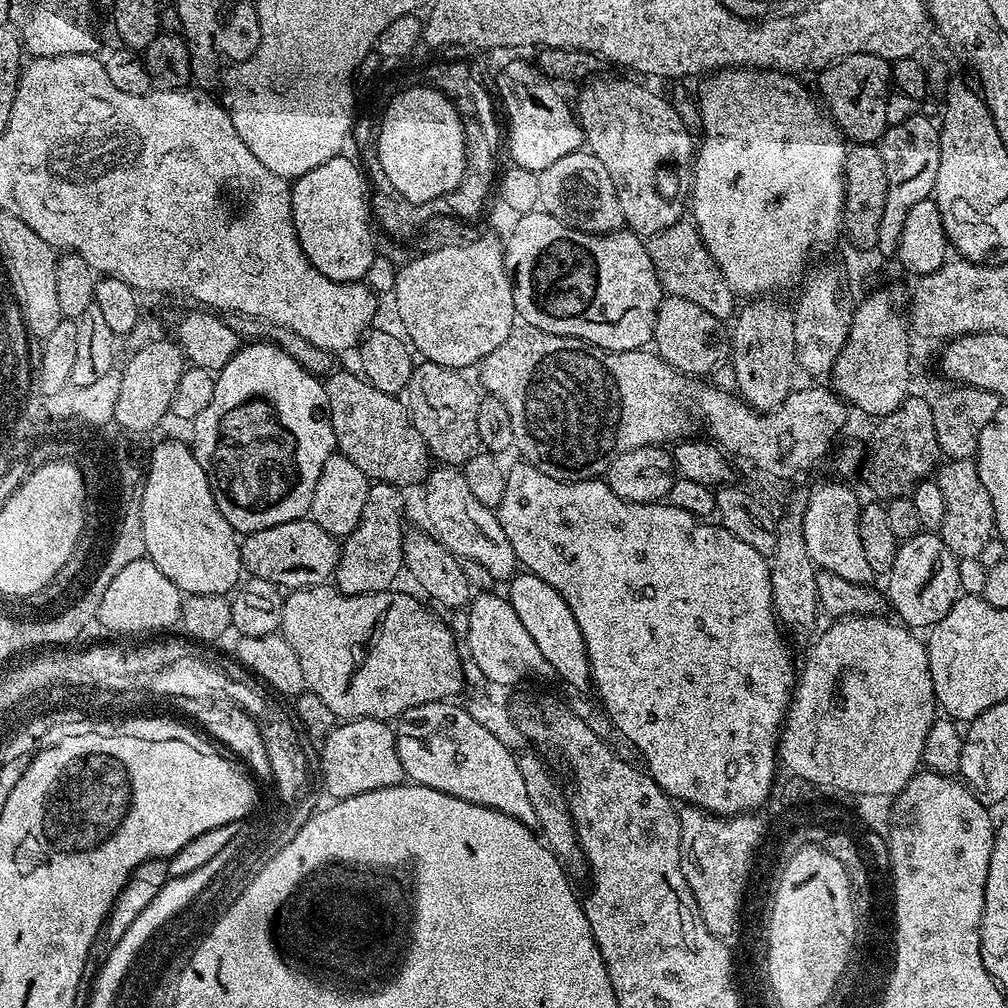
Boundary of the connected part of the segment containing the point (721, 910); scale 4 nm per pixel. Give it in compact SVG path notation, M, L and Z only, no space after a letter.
M684 806L678 812L680 818L680 869L682 878L686 878L686 886L690 886L690 894L694 894L694 902L700 911L702 922L716 931L728 931L732 920L735 920L736 905L739 903L740 888L743 888L744 869L747 865L748 848L757 837L757 825L754 820L737 820L733 824L714 824L700 809Z

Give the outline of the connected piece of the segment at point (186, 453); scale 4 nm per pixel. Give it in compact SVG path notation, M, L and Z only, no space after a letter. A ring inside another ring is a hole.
M168 440L153 450L152 465L147 466L144 481L142 522L147 559L152 560L181 593L223 596L241 583L238 534L230 522L222 518L210 482L187 443Z

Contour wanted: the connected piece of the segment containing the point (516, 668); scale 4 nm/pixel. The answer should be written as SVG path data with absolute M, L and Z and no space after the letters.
M482 590L473 595L469 601L466 613L468 612L468 630L466 632L466 650L468 650L477 666L477 668L484 674L485 678L498 686L515 687L516 683L526 680L532 676L536 676L542 672L549 671L548 664L542 657L542 652L534 640L530 637L530 632L523 626L521 618L515 613L511 603L507 597L503 595L496 596L492 594L493 591Z

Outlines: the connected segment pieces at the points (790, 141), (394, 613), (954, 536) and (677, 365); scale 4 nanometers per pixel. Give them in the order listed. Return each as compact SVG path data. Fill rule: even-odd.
M722 70L713 73L705 89L708 134L694 152L690 216L692 212L700 237L732 291L748 296L744 298L776 294L779 288L795 285L805 271L812 247L832 244L842 236L844 159L848 148L831 123L823 124L816 117L815 102L796 80L792 74L780 79L739 72L727 75Z
M317 586L303 590L292 590L284 596L284 608L280 612L279 631L282 633L283 643L289 644L291 655L298 658L300 672L303 676L303 683L307 691L318 694L326 706L341 721L345 720L383 720L385 722L395 721L406 710L410 710L419 704L425 704L431 700L448 700L455 692L461 690L464 684L464 668L462 666L462 648L456 645L456 636L448 629L444 620L439 620L426 605L420 600L415 600L408 592L396 592L397 590L385 590L382 592L368 592L364 596L341 596L327 587Z
M945 459L939 465L934 479L938 490L942 490L942 498L946 501L946 518L942 518L942 526L938 529L940 539L957 558L979 558L982 546L986 546L986 542L990 542L994 535L996 519L990 494L986 494L986 486L982 486L975 459Z
M665 295L661 299L652 340L659 356L688 378L707 377L704 376L707 372L714 371L723 360L725 363L730 352L730 332L725 321L702 310L695 302L686 302L686 298L677 296Z

